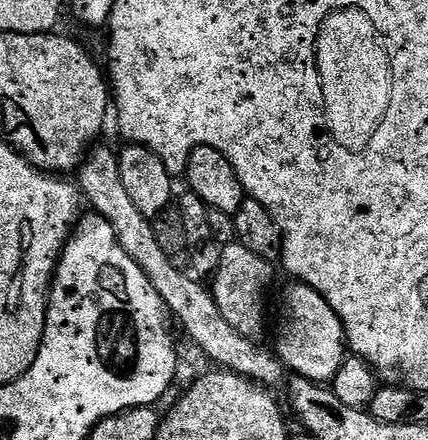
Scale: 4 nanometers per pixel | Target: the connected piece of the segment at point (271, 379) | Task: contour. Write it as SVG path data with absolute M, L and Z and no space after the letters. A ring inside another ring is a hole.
M95 147L87 155L81 168L77 169L77 187L81 195L91 204L93 211L104 217L116 230L118 241L124 250L128 250L128 256L132 258L140 270L156 286L156 292L166 304L167 313L175 321L182 323L184 331L190 335L190 340L211 360L211 365L219 369L234 372L237 376L243 376L256 384L274 390L278 383L285 381L288 369L273 351L261 348L258 342L244 338L236 330L232 330L231 324L225 320L224 314L220 314L220 306L216 306L213 291L206 288L201 279L189 276L181 272L176 265L170 261L168 253L162 249L158 236L154 233L151 217L140 214L132 198L128 198L128 190L124 190L124 181L120 178L118 169L118 152L115 149Z

